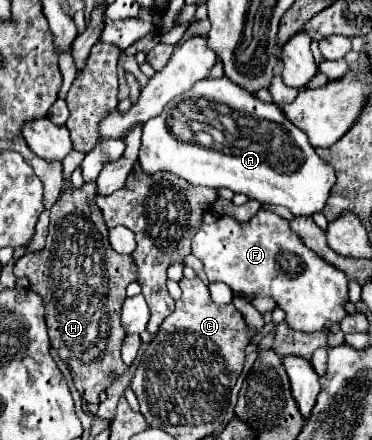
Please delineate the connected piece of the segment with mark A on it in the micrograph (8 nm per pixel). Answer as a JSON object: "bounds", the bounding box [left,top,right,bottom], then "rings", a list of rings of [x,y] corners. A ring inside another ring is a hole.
{"bounds":[138,76,336,216],"rings":[[[226,76],[204,78],[196,82],[186,94],[170,100],[158,116],[150,118],[144,124],[138,164],[144,174],[152,176],[160,170],[172,172],[192,186],[228,188],[232,192],[246,194],[248,198],[262,204],[284,206],[294,216],[312,216],[316,212],[322,212],[336,182],[332,164],[316,154],[316,150],[308,142],[308,136],[294,124],[290,124],[290,120],[284,118],[282,110],[278,110],[274,102],[260,102],[254,94],[230,82]]]}

